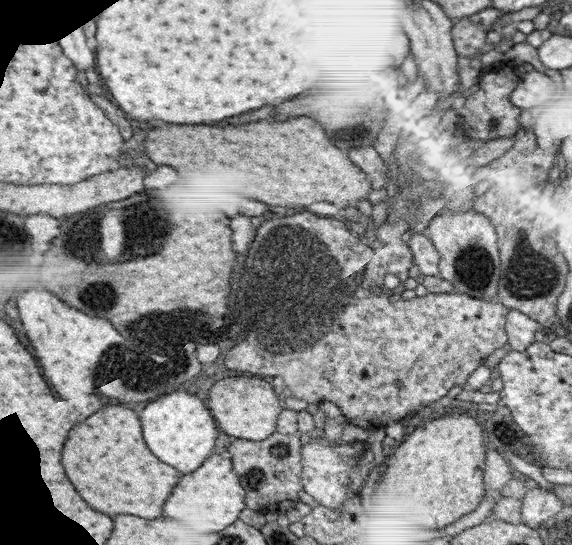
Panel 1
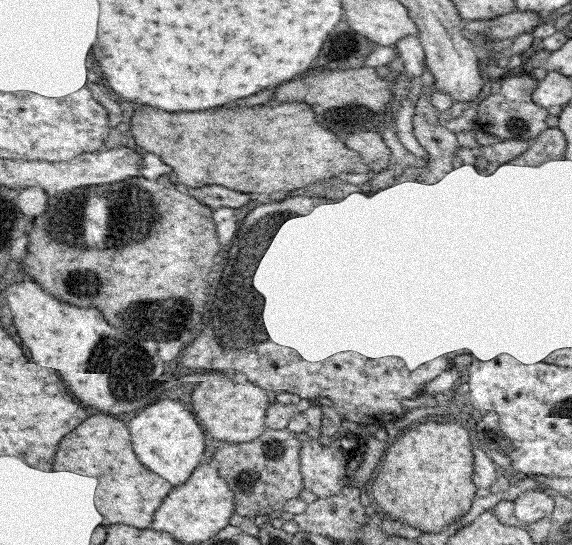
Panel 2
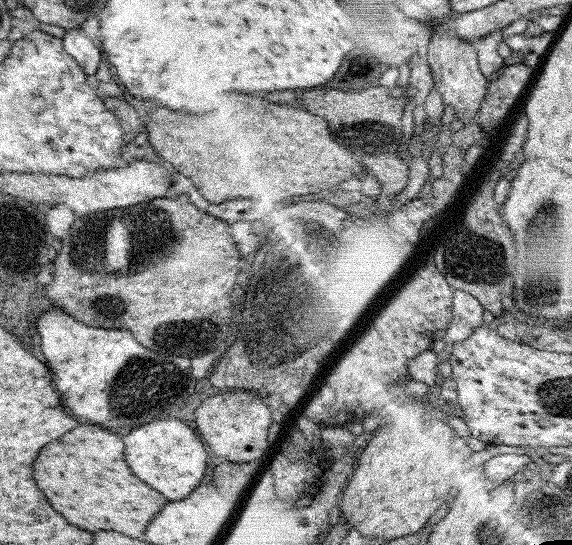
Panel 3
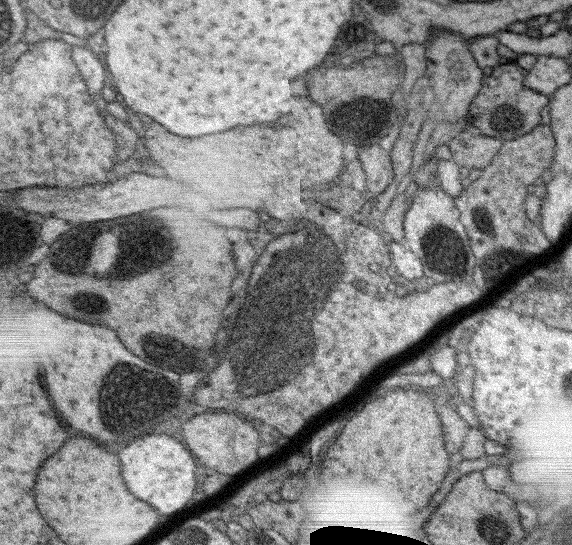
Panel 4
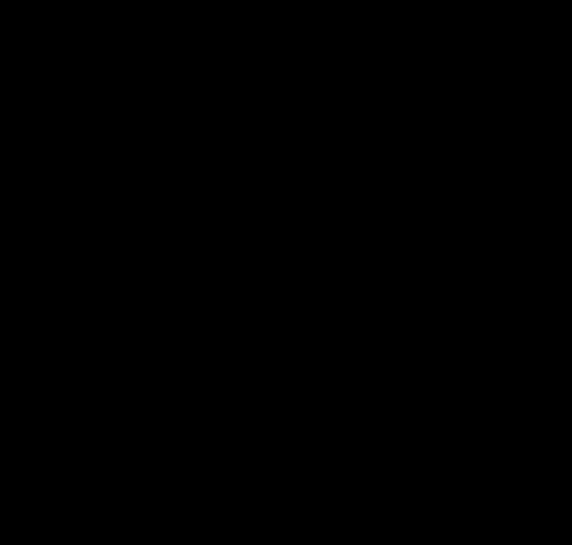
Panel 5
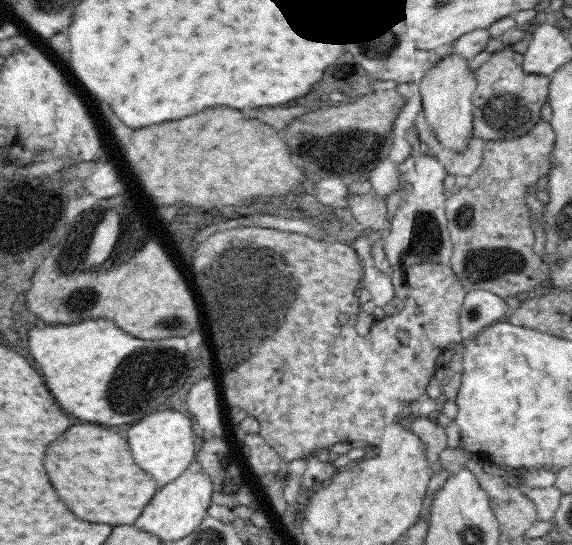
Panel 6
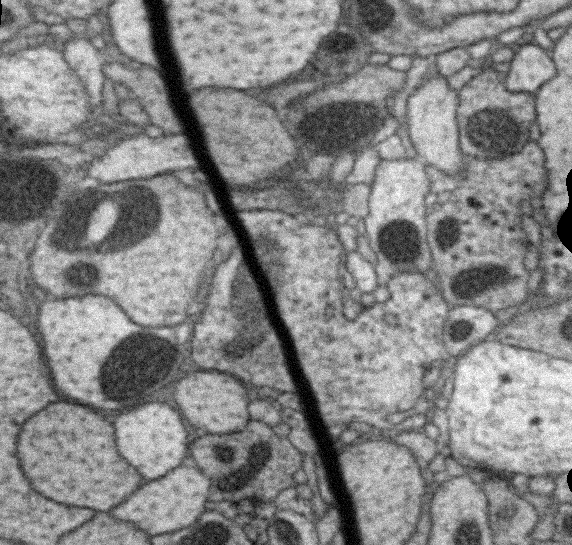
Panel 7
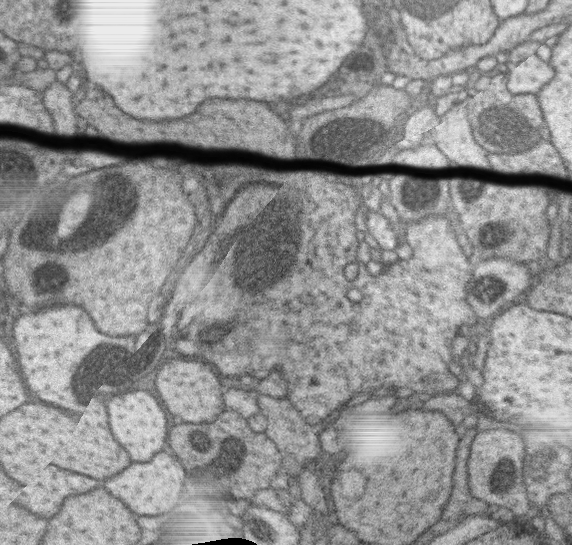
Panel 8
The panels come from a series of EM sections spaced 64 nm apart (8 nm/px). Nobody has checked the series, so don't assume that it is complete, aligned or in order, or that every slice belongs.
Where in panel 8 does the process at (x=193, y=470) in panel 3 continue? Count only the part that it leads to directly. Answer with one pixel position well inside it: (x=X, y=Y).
(x=139, y=423)

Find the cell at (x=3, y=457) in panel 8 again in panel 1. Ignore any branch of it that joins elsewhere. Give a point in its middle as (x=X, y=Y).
(x=106, y=457)

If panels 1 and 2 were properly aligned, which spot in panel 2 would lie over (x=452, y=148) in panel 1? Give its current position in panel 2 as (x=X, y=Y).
(x=479, y=141)

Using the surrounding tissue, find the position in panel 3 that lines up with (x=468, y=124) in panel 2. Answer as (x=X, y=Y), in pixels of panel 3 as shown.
(x=477, y=131)

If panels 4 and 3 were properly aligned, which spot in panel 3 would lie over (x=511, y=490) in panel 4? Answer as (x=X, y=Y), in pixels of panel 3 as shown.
(x=490, y=481)

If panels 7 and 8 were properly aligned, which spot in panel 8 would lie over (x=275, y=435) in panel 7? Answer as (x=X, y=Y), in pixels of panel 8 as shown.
(x=256, y=428)

